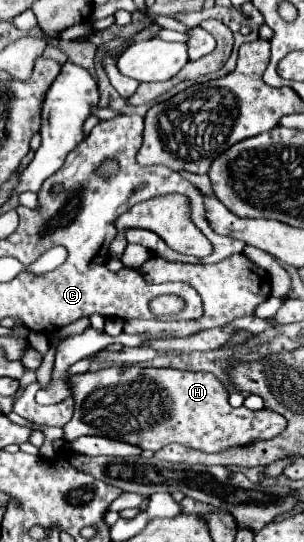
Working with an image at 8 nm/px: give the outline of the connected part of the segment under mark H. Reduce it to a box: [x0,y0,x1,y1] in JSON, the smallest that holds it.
[63,366,285,452]

